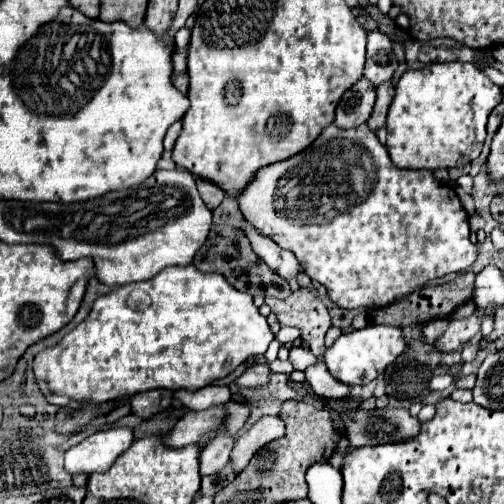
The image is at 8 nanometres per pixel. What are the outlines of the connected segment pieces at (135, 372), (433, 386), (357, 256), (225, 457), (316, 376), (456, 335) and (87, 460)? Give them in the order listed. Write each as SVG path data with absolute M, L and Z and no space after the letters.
M193 264L171 266L161 270L149 282L121 286L97 298L89 316L75 330L71 330L57 346L35 356L33 370L49 404L81 408L87 402L111 402L155 388L185 388L195 392L209 386L213 380L225 378L247 358L265 354L273 338L267 320L259 314L249 294L231 288L231 284L215 272L199 272Z
M443 374L443 376L433 376L429 383L429 389L431 391L444 391L445 388L449 388L453 382L453 376L451 374Z
M331 124L307 150L259 170L235 200L245 220L281 248L291 250L305 264L309 278L323 284L329 300L345 310L387 306L429 280L467 270L477 258L477 246L469 238L469 216L455 190L437 182L431 170L409 172L393 166L367 124L349 130Z
M219 434L205 448L201 448L201 456L199 456L201 476L219 472L229 462L231 448L233 448L233 438L227 434Z
M317 362L315 366L309 366L305 370L305 374L307 374L307 382L311 384L311 388L317 396L347 398L349 392L351 392L351 386L335 380L323 362Z
M477 308L465 320L451 320L447 332L439 338L439 344L435 344L435 348L439 352L453 352L459 346L463 346L465 342L469 342L481 330L481 318L485 314L493 314L493 308L485 308L485 310Z
M113 426L93 432L65 452L65 470L71 474L93 474L107 470L117 456L133 444L133 428Z

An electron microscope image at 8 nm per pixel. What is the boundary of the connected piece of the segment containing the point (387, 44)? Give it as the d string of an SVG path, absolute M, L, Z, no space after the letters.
M369 32L367 34L367 62L363 76L373 84L379 86L393 78L399 62L393 54L393 40L383 32Z

